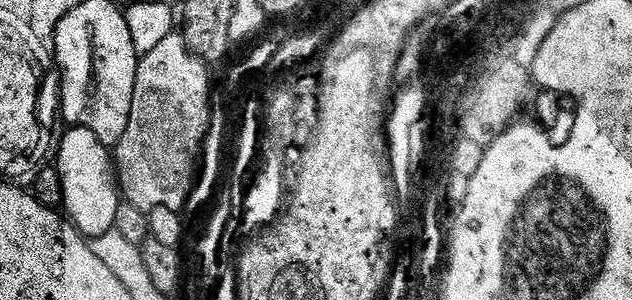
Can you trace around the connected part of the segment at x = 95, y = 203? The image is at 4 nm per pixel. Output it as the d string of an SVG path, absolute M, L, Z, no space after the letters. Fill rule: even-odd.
M69 126L67 130L64 140L61 143L59 140L54 160L55 169L62 177L63 210L72 226L81 235L89 240L97 239L102 233L115 228L118 209L122 202L114 159L109 148L104 147L102 141L98 141L98 137L90 133L90 129Z

